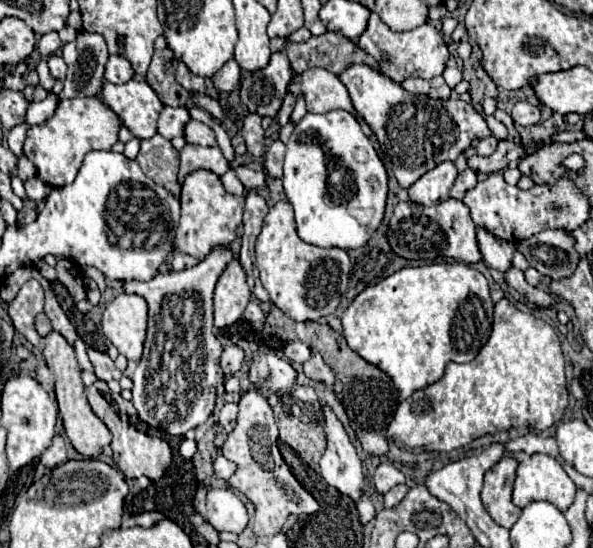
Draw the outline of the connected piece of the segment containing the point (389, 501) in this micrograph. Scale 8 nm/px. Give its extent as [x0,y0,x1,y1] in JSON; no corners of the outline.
[384,485,408,507]

